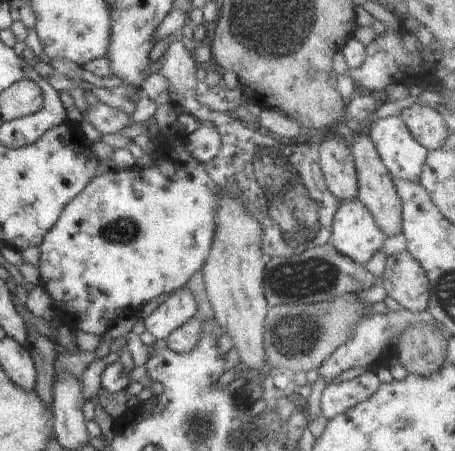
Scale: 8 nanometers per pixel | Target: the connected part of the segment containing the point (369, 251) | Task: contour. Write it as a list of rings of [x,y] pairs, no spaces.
[[[360,198],[344,199],[332,219],[330,244],[352,262],[364,266],[381,250],[387,237],[378,228],[376,220],[364,208]]]

